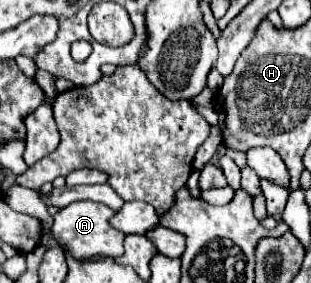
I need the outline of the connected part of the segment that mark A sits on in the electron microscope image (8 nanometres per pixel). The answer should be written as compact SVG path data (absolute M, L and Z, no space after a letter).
M80 200L74 202L66 208L62 208L56 216L54 216L54 226L52 226L52 234L54 238L68 246L68 252L74 258L86 260L86 258L94 258L94 256L122 256L124 254L124 234L118 232L116 228L110 226L110 218L116 212L104 204L92 202L92 200Z

